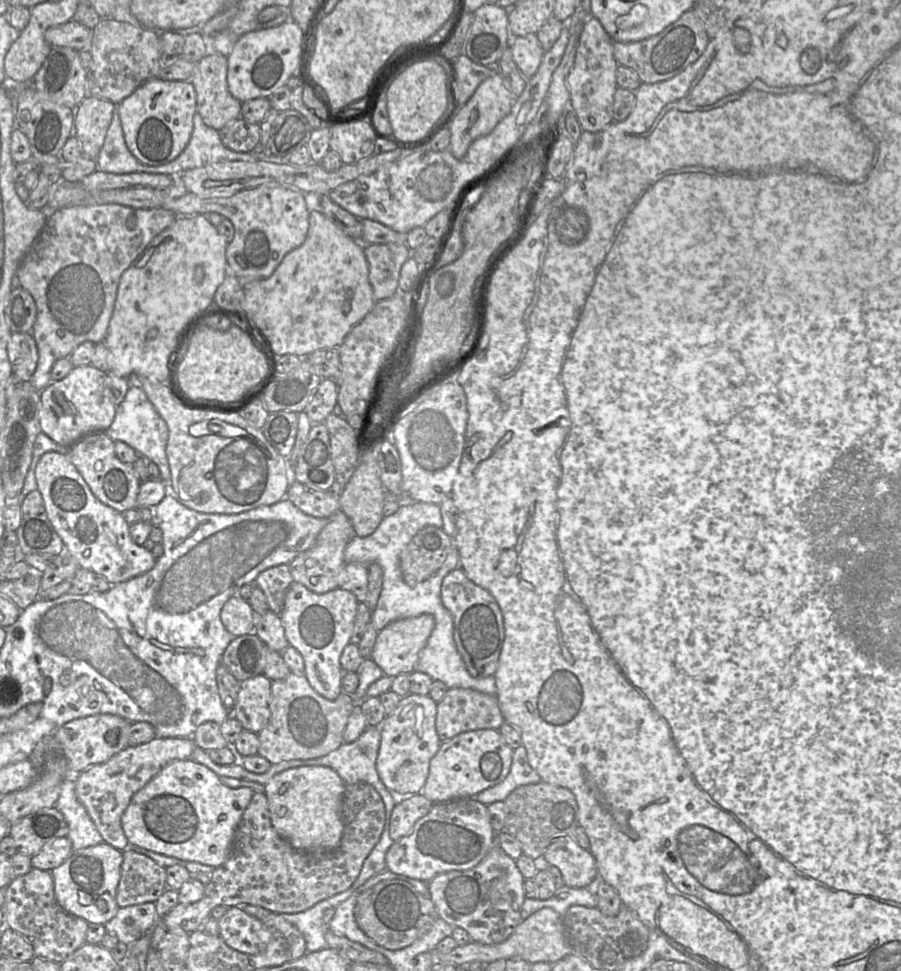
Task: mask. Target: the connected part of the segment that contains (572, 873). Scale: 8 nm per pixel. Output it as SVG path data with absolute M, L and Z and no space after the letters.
M572 836L554 839L547 847L542 862L556 866L568 887L587 887L598 878L594 856Z

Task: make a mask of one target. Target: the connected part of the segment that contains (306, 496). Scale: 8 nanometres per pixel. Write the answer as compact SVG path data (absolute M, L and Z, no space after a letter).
M292 481L285 498L309 516L328 519L340 510L339 493L340 491L311 489L297 481Z

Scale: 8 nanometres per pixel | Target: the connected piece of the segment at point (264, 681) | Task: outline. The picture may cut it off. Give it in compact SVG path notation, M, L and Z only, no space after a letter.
M263 674L240 682L232 716L241 723L243 730L258 734L268 724L271 683Z

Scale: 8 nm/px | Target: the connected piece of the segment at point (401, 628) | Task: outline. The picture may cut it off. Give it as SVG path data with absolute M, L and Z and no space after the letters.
M430 614L391 622L378 632L371 659L382 669L385 675L390 677L416 671L419 653L426 645L434 626L435 620Z

